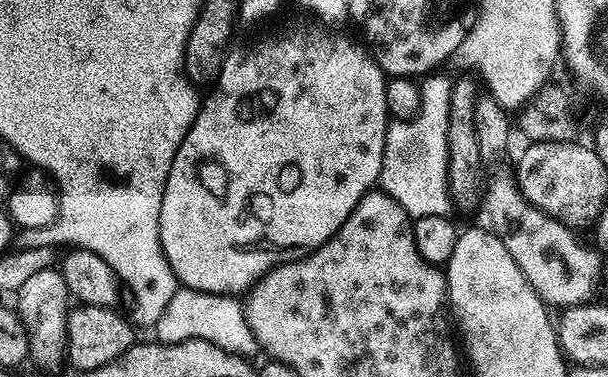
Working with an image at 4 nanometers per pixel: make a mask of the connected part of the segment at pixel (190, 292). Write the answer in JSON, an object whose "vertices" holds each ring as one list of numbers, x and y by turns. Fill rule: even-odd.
{"vertices":[[178,287,171,295,171,303,157,320,156,340,162,345,182,345,184,341,206,341,226,349,228,353,239,353,252,358,255,340,246,317,246,306,236,296,224,293,204,293,194,289]]}

